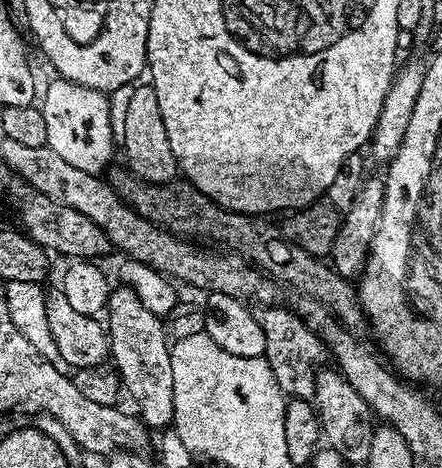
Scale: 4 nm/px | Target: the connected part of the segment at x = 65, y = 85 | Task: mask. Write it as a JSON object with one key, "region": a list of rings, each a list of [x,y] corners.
{"region":[[[55,77],[55,80],[47,87],[47,92],[42,92],[41,103],[43,99],[43,111],[41,107],[41,131],[47,134],[45,139],[46,146],[53,149],[69,165],[76,169],[85,169],[85,173],[90,175],[102,176],[104,172],[112,166],[115,151],[117,155],[117,138],[113,133],[113,127],[109,119],[109,101],[108,96],[102,91],[86,87],[80,83],[74,83],[72,79]]]}

